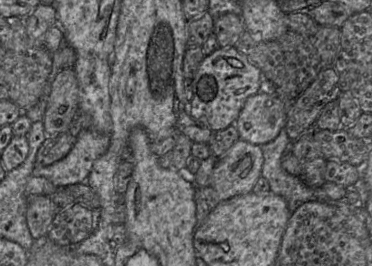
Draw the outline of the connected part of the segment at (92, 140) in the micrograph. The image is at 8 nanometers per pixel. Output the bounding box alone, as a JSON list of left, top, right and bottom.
[32,129,109,188]

